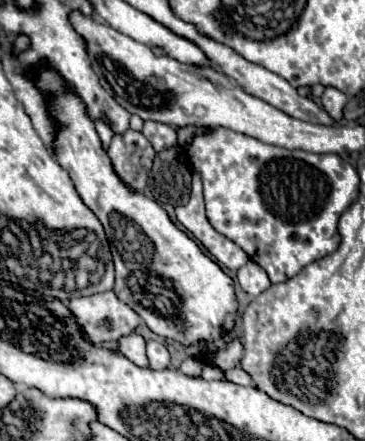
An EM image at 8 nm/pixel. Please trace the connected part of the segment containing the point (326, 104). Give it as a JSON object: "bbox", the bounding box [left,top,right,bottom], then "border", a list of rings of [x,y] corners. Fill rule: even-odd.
{"bbox":[321,87,347,121],"border":[[[325,87],[323,95],[321,95],[321,103],[323,103],[323,109],[335,119],[339,121],[343,117],[343,105],[347,103],[347,97],[345,93],[341,93],[339,89],[335,87]]]}

